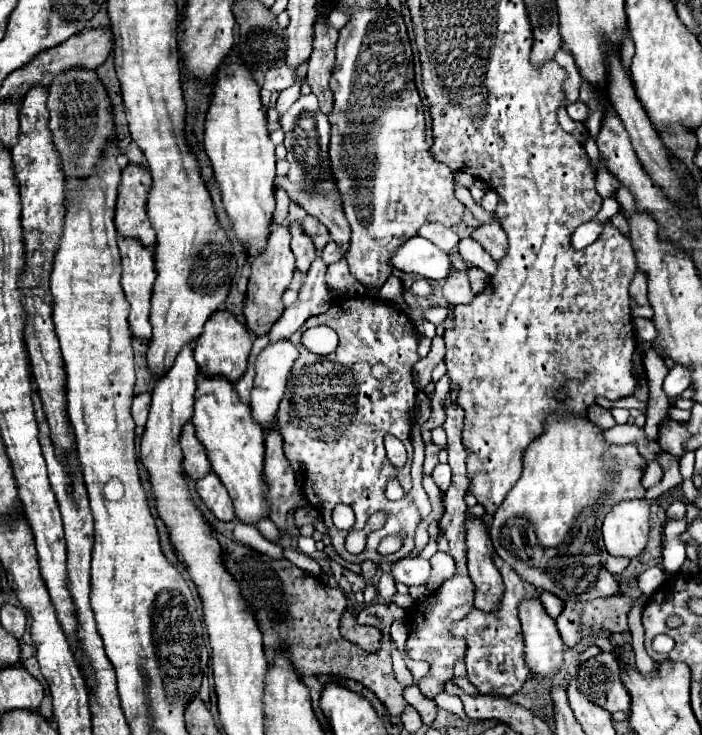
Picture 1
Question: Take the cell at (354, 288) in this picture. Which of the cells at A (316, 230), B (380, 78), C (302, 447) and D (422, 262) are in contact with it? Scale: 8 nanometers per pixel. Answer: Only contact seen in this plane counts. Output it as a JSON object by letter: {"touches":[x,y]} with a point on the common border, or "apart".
{"A":"apart","B":{"touches":[354,276]},"C":{"touches":[351,296]},"D":"apart"}

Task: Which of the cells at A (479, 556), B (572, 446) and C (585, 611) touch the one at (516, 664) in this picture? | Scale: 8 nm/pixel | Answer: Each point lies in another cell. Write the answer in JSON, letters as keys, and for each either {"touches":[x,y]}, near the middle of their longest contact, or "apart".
{"A":{"touches":[504,588]},"B":{"touches":[516,571]},"C":"apart"}

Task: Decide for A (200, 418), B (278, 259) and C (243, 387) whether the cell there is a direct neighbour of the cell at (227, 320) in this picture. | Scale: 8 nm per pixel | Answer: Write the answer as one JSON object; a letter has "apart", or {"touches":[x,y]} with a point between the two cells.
{"A":{"touches":[216,376]},"B":{"touches":[248,330]},"C":{"touches":[245,371]}}

